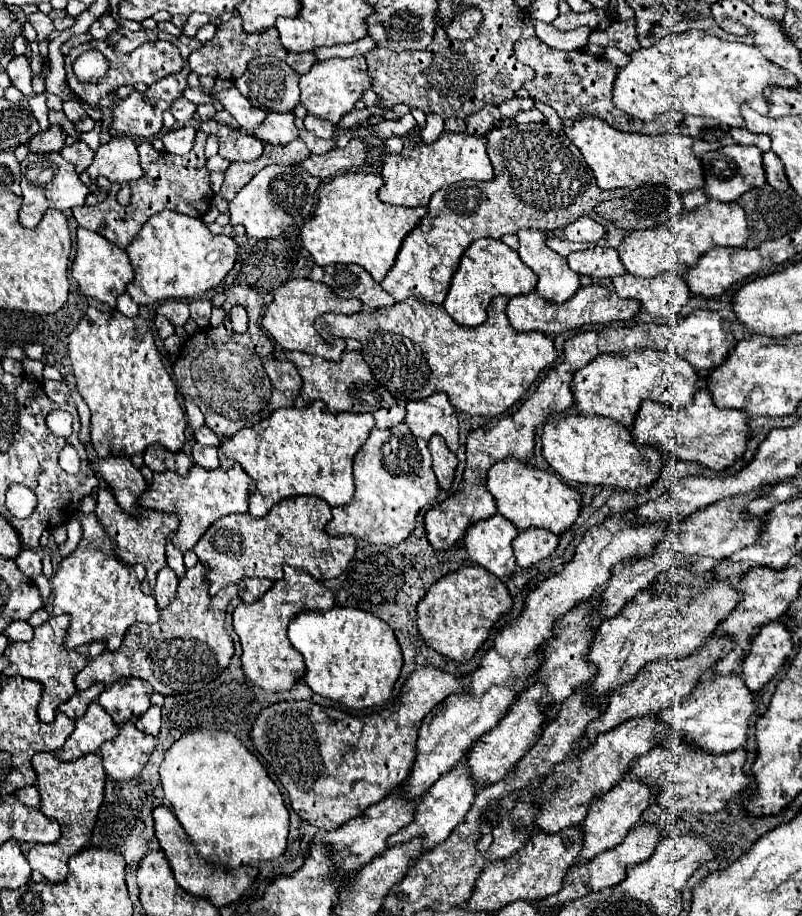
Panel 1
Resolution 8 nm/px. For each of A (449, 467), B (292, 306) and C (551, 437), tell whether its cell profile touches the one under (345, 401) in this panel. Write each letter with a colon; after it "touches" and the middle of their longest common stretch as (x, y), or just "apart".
A: apart
B: touches (311, 354)
C: apart

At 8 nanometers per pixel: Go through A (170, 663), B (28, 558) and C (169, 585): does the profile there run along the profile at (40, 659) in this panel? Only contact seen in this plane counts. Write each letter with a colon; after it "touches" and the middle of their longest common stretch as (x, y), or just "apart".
A: touches (82, 669)
B: apart
C: apart

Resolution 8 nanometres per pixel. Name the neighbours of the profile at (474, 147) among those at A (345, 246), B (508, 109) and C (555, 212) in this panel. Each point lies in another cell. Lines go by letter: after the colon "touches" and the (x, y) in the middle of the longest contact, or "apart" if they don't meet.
A: touches (400, 205)
B: apart
C: touches (470, 180)

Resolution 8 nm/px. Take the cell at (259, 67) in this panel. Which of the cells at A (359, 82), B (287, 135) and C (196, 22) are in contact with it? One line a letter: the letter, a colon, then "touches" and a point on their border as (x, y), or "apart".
A: touches (299, 89)
B: touches (279, 111)
C: apart

